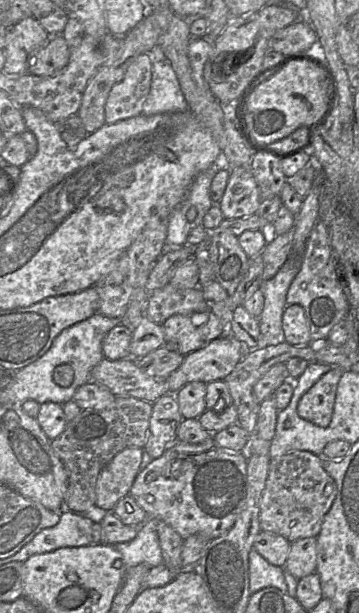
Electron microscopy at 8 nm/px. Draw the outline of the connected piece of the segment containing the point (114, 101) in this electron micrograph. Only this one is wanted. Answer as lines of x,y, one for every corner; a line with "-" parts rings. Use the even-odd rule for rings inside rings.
142,53
128,66
124,78
115,84
105,104
105,123
114,124
142,114
151,87
153,56

